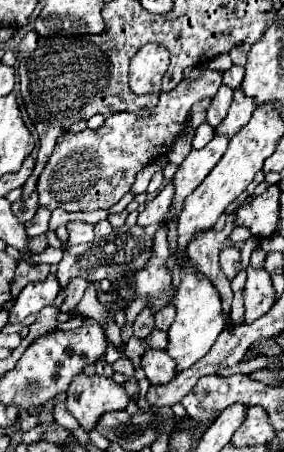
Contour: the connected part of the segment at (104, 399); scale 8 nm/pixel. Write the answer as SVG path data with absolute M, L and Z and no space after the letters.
M77 374L67 390L67 410L79 420L85 432L93 430L99 416L109 410L125 410L129 394L113 378Z

